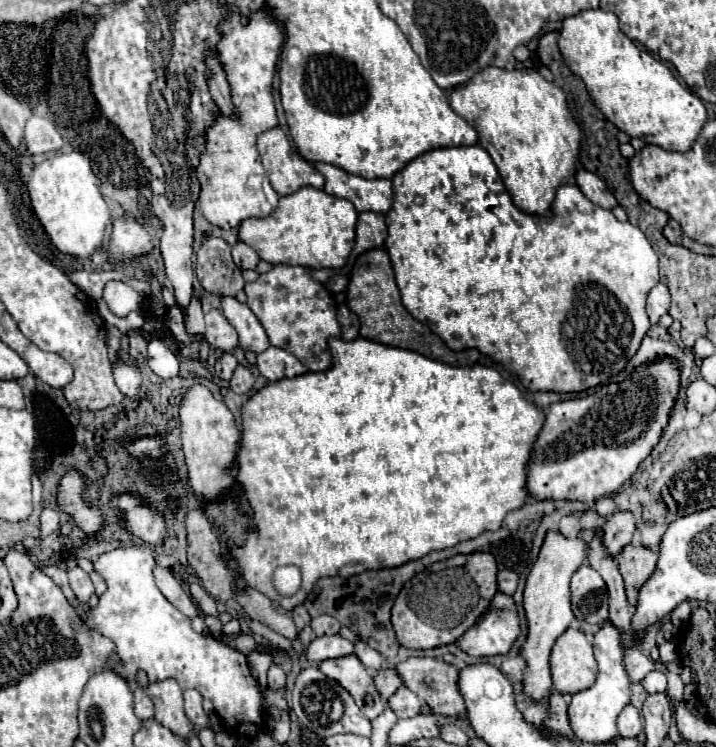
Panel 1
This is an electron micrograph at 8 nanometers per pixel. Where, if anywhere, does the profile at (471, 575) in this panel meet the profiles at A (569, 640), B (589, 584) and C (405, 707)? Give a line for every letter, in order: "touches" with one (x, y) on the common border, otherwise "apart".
A: apart
B: apart
C: apart

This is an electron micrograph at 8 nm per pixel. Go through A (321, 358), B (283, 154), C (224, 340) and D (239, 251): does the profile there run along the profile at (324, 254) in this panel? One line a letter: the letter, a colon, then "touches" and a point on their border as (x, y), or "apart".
A: touches (293, 265)
B: touches (301, 188)
C: apart
D: touches (251, 248)

